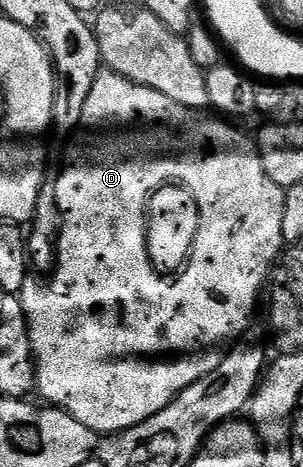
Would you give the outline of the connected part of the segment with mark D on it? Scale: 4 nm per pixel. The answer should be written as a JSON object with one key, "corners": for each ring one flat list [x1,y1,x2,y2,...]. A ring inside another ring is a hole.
{"corners":[[102,71,94,79,94,87,90,87,90,96,86,99,86,107,82,107,81,126,92,128,76,145,72,153,72,162,61,171,60,177,55,178,58,211,62,215,60,222,60,236,56,242,56,267,51,274,49,285,36,285,20,290,18,296,24,307,24,318,28,320,28,334,32,344,32,360,36,362,35,392,45,397,49,406,62,409,70,414,78,423,86,423,94,432,107,435,117,433,123,429,134,427,150,415,158,415,162,407,169,405,176,394,180,393,190,383,202,379,202,375,209,373,213,367,213,358,203,357,196,353,199,349,212,349,215,345,227,346,235,342,249,328,248,320,256,309,256,300,260,292,265,292,266,282,270,277,270,270,281,260,282,250,285,248,282,239,282,203,284,189,266,175,266,167,262,167,257,146,248,142,244,133,235,129,235,124,215,116,204,117,203,112,187,109,174,99,166,99,158,91,150,87,142,87,130,79,111,71],[163,185,181,185,190,191,190,195,198,203,200,222,198,235,194,239,192,253,188,256,182,272,175,279,157,273,152,261,148,257,148,199],[180,353,188,353,180,361]]}

